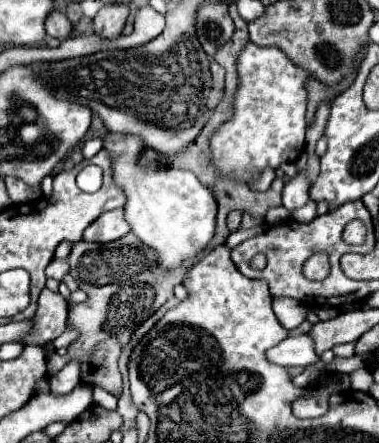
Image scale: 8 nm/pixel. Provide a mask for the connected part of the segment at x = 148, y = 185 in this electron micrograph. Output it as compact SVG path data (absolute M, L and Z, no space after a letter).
M108 132L102 136L104 150L112 158L112 178L126 194L124 218L132 232L158 254L158 268L162 272L176 270L182 262L194 258L206 248L216 232L216 200L206 186L190 170L176 168L142 168L138 156L146 150L140 136L126 136Z

